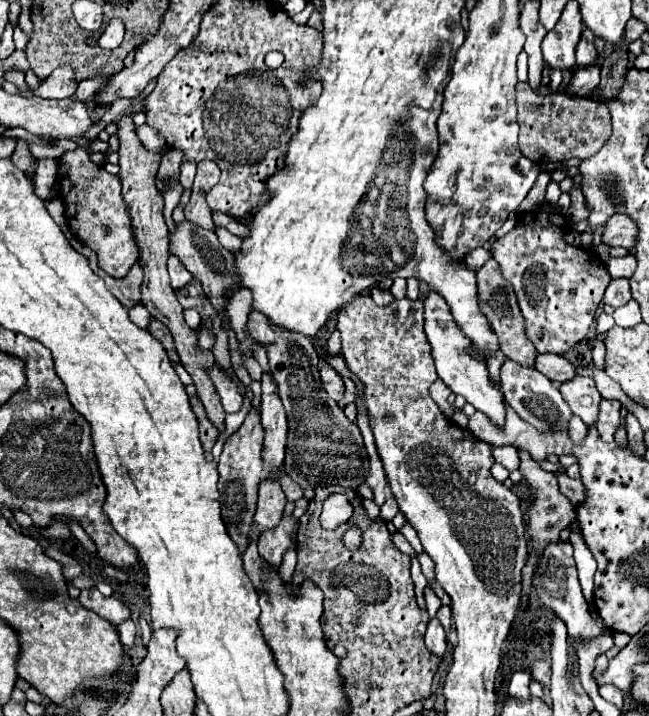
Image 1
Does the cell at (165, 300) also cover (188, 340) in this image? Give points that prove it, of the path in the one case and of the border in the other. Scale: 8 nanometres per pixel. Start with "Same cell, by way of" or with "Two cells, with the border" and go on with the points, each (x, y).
Same cell, by way of (176, 322)

